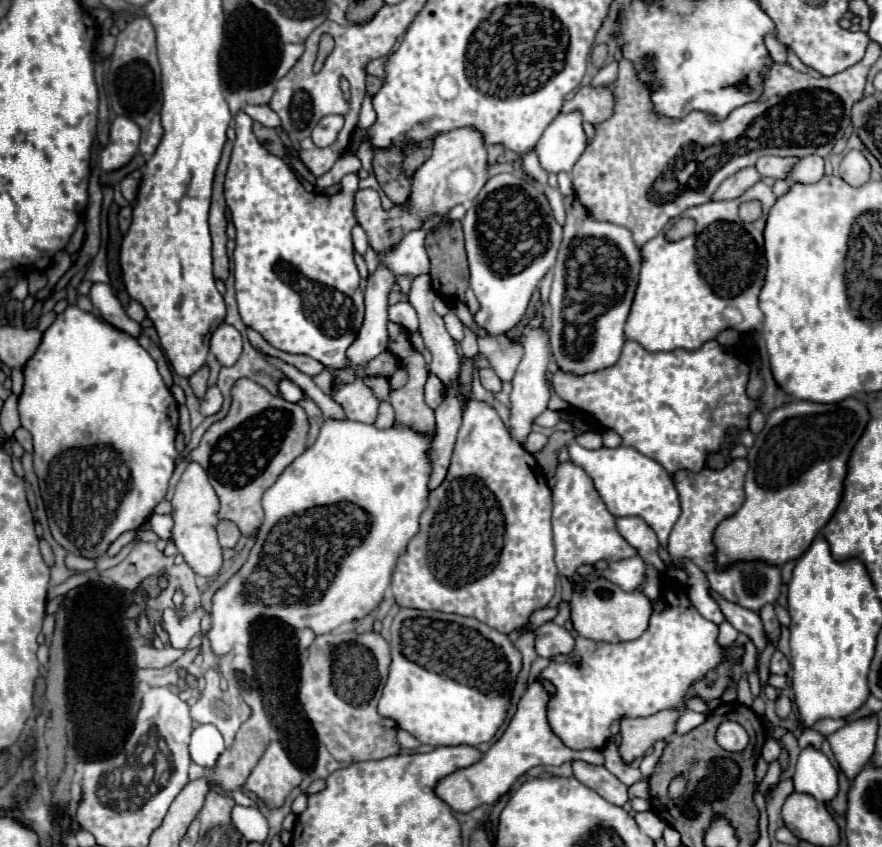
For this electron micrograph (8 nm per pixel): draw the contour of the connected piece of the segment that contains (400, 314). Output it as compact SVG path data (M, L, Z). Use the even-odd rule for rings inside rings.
M400 301L400 303L396 303L396 305L390 305L388 317L390 317L394 323L404 325L410 333L418 329L418 317L416 317L416 311L414 311L414 307L412 307L408 301Z

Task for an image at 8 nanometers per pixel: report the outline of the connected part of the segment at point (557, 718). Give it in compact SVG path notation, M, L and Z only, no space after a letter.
M664 581L664 597L668 609L664 613L654 613L650 619L650 627L640 639L610 645L604 641L592 641L586 637L576 639L576 649L570 655L574 663L556 663L552 661L542 673L542 679L550 679L556 687L556 695L548 705L548 721L552 731L574 751L582 749L602 749L610 737L610 723L622 717L650 717L662 709L684 711L684 697L694 685L706 677L710 669L716 669L722 661L726 661L726 649L718 645L718 625L704 619L684 591L676 589L676 583Z

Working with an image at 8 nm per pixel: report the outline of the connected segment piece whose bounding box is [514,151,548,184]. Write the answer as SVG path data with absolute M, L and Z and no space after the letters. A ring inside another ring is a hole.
M534 151L526 152L524 163L514 163L514 169L524 169L529 172L541 184L548 181L548 173L540 166L538 157Z

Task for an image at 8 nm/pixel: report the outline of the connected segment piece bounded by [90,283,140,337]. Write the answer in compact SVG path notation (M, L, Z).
M94 283L92 289L90 289L90 301L110 325L114 325L116 329L120 329L120 331L124 331L124 333L128 333L132 337L140 335L140 325L136 321L128 319L124 307L120 305L116 295L112 293L110 285Z

